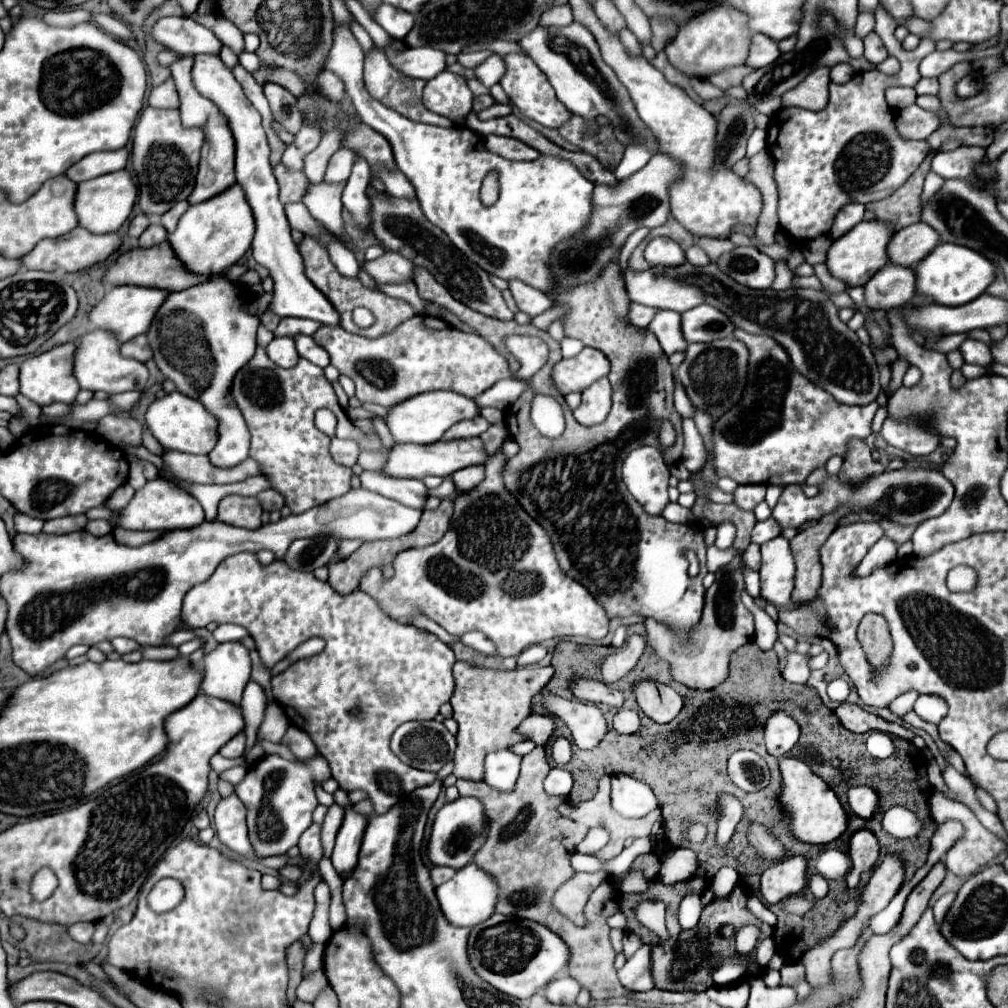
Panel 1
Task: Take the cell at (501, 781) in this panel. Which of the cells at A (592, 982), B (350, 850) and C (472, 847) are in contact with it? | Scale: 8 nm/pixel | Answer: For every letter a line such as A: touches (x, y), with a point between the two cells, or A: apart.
A: touches (515, 782)
B: apart
C: apart

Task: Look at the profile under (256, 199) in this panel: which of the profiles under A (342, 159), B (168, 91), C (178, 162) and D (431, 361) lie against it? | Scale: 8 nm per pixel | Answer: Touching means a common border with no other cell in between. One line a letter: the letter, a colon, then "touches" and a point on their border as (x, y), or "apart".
A: apart
B: apart
C: apart
D: touches (330, 325)

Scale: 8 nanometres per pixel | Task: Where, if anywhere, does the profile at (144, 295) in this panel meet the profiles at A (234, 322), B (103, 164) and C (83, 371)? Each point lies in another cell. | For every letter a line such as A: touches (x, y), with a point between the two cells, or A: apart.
A: touches (156, 313)
B: apart
C: touches (110, 330)

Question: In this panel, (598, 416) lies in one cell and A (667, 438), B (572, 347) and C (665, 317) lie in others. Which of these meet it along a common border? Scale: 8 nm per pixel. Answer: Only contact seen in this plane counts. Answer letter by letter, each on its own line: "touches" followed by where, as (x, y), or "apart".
A: apart
B: apart
C: apart

